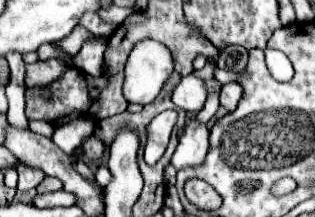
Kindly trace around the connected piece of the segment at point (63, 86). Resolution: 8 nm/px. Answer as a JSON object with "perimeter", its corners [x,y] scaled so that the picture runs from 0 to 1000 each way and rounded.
{"perimeter":[[[216,318],[184,373],[159,382],[165,447],[127,456],[127,410],[83,419],[83,539],[89,548],[146,548],[171,585],[216,567],[235,539],[260,539],[279,512],[286,447],[273,419],[273,355],[254,318]]]}

